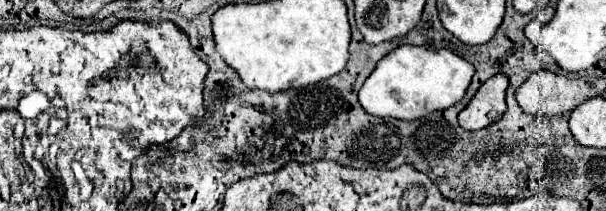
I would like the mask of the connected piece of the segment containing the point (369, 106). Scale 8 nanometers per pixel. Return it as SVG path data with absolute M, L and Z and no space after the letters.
M402 44L378 62L374 72L360 88L358 98L362 108L372 116L418 120L424 114L430 114L434 110L446 110L460 102L466 94L466 88L470 86L472 76L472 64L446 48L434 50L430 46Z

